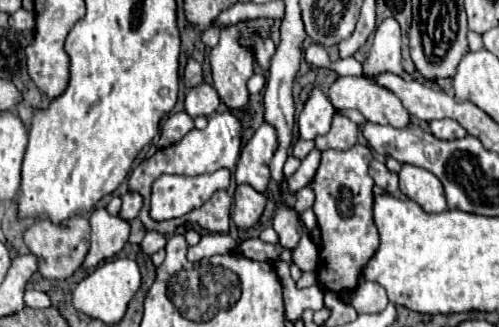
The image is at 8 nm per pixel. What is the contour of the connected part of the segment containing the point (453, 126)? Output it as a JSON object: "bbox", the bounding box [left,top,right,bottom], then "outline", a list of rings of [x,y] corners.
{"bbox":[429,119,467,139],"outline":[[[455,119],[431,121],[429,127],[431,127],[431,133],[439,139],[461,139],[467,135],[467,131],[463,131],[463,127]]]}

